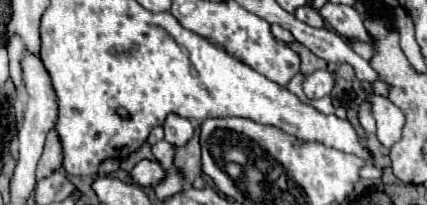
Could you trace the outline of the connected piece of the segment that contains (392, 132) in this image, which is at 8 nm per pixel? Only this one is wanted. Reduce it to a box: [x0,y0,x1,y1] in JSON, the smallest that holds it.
[364,84,404,148]

